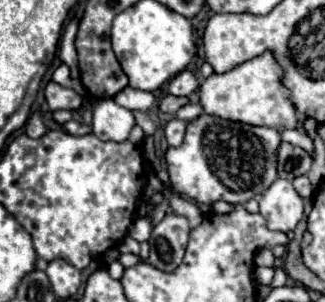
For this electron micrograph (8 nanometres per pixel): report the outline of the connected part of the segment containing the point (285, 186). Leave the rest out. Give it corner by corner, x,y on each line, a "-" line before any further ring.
276,179
260,197
260,215
274,231
292,231
302,219
302,199
288,179

